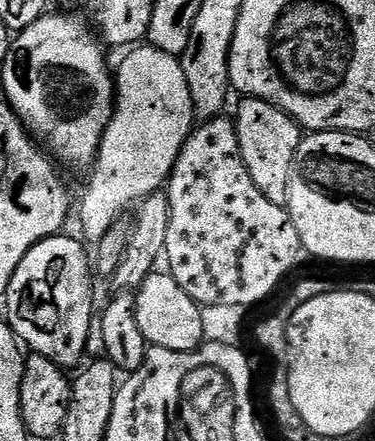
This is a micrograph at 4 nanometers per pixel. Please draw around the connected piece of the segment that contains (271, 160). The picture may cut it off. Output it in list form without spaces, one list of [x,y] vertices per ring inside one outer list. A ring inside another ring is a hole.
[[[242,97],[239,102],[238,110],[232,114],[232,120],[235,129],[238,130],[243,161],[246,162],[255,183],[262,188],[263,193],[285,194],[286,183],[298,152],[300,126],[293,117],[266,101],[259,101],[257,97]]]

